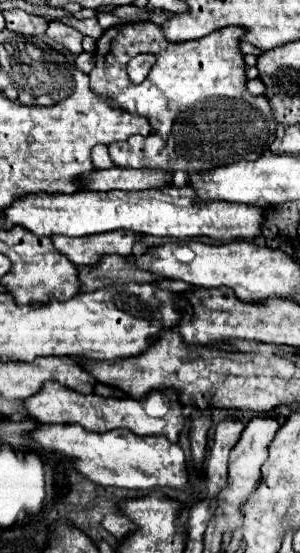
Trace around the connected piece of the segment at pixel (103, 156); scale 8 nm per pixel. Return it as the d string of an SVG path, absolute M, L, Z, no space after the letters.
M97 144L91 151L91 159L94 166L98 169L108 169L115 167L113 161L110 159L107 146Z

